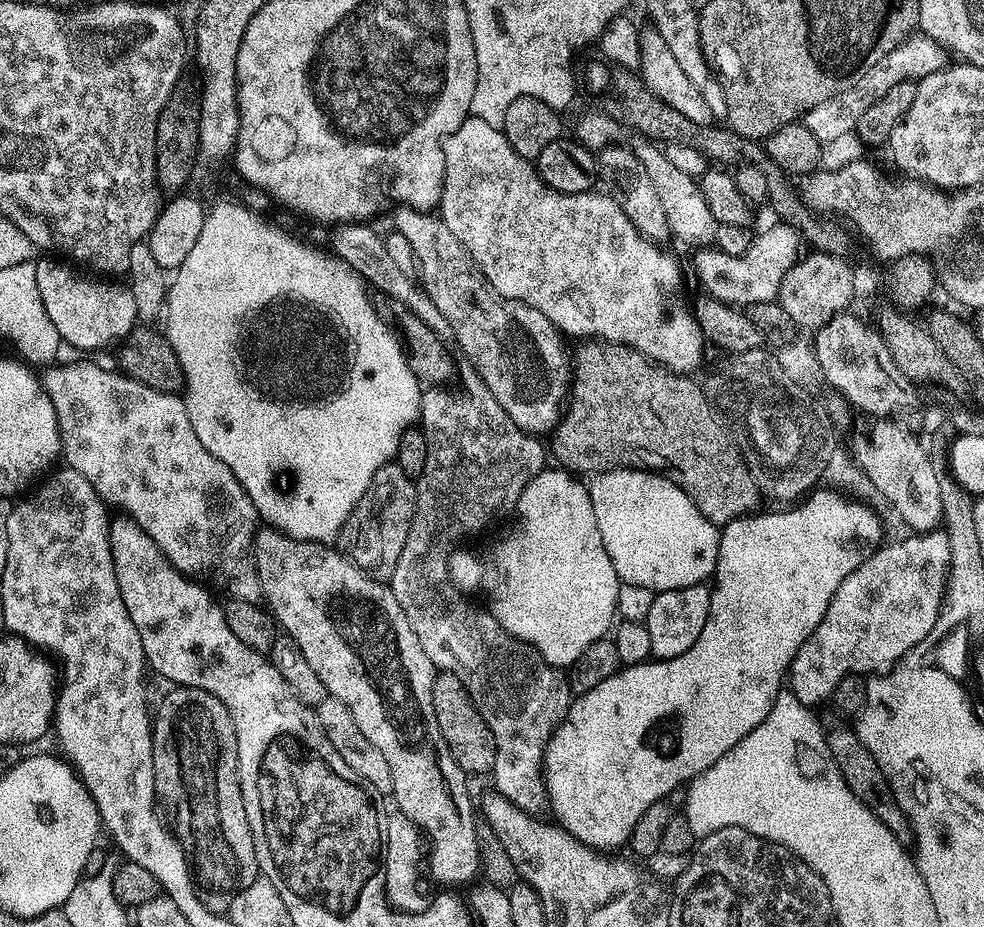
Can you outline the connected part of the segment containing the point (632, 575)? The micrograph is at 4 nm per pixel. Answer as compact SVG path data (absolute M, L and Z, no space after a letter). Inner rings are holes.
M616 468L613 472L597 472L587 481L594 522L602 534L602 546L614 562L614 570L621 584L646 586L651 592L678 590L713 579L718 562L720 528L711 524L694 506L694 502L667 476L651 470Z

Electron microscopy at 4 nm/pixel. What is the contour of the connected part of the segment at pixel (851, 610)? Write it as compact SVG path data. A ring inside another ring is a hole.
M944 530L913 534L906 541L885 543L866 557L838 586L822 622L818 622L810 638L802 642L798 654L792 659L791 692L804 704L817 706L831 697L838 682L846 676L889 672L907 652L922 642L922 638L926 638L926 634L930 634L944 603L949 562L950 542Z

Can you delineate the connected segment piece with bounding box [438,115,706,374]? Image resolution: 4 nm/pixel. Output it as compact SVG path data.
M469 115L468 119L462 122L462 126L458 126L458 130L454 130L454 134L444 138L444 189L438 205L438 215L446 222L446 226L450 226L450 234L454 234L454 238L458 238L458 242L462 242L462 246L470 254L470 258L480 268L480 273L487 278L489 286L496 293L508 300L517 300L546 314L546 318L550 318L553 326L560 329L565 337L584 336L580 338L595 338L609 344L625 344L638 350L655 364L660 364L668 369L669 372L695 373L695 368L699 366L700 359L704 356L706 339L704 331L700 329L700 324L696 320L695 311L689 305L688 308L684 305L684 296L680 293L680 268L670 253L663 252L656 242L636 228L634 222L622 210L622 206L611 195L603 196L599 190L582 194L566 194L554 190L541 178L533 161L522 158L516 153L514 146L510 146L510 142L500 128L490 126L490 122L482 122L482 118Z

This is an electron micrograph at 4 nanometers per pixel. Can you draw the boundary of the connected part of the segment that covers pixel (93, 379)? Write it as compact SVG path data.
M56 362L43 369L44 376L42 372L44 392L52 399L54 414L58 422L63 463L67 467L73 468L78 474L82 474L82 478L86 478L86 482L90 482L90 486L94 486L94 490L100 495L100 499L104 501L105 505L111 506L113 509L115 509L114 507L121 508L124 511L121 513L127 519L142 526L142 530L146 530L146 534L150 534L150 538L154 538L158 550L162 550L162 554L166 554L166 558L175 566L176 571L187 576L189 580L203 582L209 589L215 590L217 593L225 592L225 597L260 604L262 600L260 579L256 573L256 560L252 557L252 542L258 531L256 507L250 494L246 494L246 490L238 482L238 478L234 478L230 466L226 466L226 462L218 462L218 458L214 458L214 454L210 454L210 450L206 450L206 446L202 446L202 442L198 442L198 434L194 434L194 426L190 426L190 418L184 409L183 399L175 392L159 392L142 382L132 380L119 371L111 372L110 369L103 368L100 364L80 363Z

